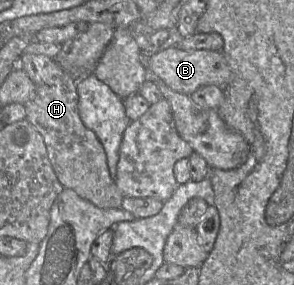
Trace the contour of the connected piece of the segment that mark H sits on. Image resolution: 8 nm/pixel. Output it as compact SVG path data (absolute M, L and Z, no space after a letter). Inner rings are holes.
M23 53L17 66L27 73L35 86L33 97L24 105L25 119L43 137L59 182L98 208L121 208L124 197L110 175L104 147L79 116L77 82L46 55Z

